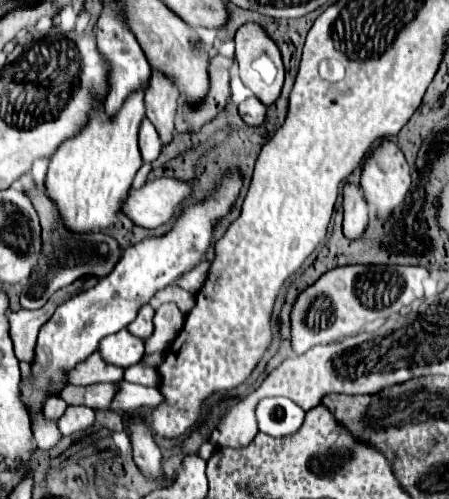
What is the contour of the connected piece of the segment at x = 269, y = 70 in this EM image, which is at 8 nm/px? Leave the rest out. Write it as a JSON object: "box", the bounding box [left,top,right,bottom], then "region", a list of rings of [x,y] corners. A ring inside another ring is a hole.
{"box":[236,23,284,105],"region":[[[246,23],[236,33],[236,61],[240,65],[240,79],[242,83],[252,89],[252,93],[264,103],[272,105],[282,91],[284,85],[284,65],[282,55],[276,43],[268,37],[268,33],[258,23]]]}

